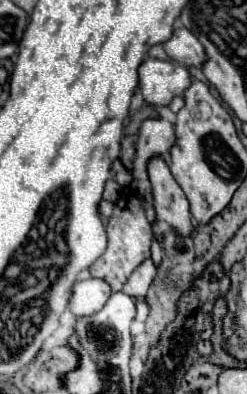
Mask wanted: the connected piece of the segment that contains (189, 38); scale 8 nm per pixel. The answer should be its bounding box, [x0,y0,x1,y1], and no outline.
[162,28,204,66]

